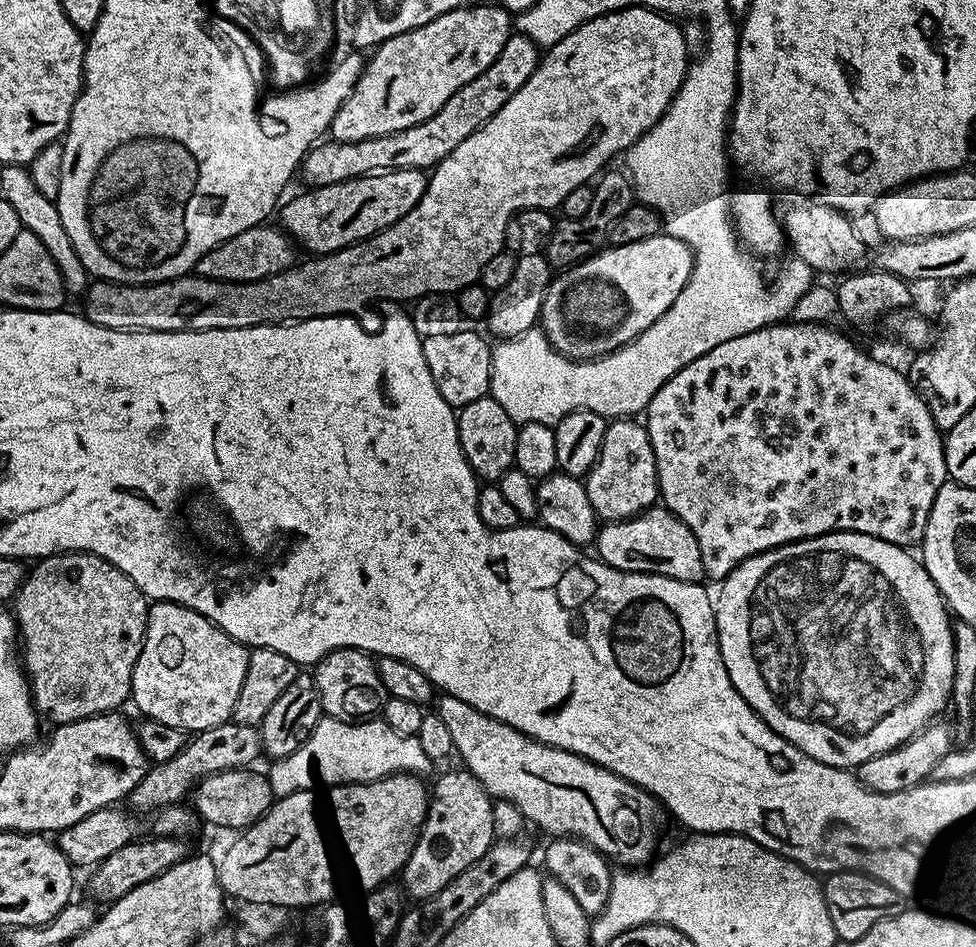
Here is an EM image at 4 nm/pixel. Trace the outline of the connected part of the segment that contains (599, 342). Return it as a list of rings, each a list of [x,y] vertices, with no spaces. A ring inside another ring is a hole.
[[[667,234],[651,236],[642,242],[605,246],[592,256],[580,260],[572,267],[553,275],[546,296],[538,327],[554,351],[569,360],[596,360],[608,352],[632,343],[632,339],[646,326],[654,326],[670,310],[670,302],[682,294],[692,273],[692,251],[686,242]]]

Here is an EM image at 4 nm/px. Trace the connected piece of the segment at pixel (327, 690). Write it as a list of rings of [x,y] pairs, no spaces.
[[[335,648],[315,664],[314,675],[325,717],[359,722],[375,717],[384,707],[386,693],[382,678],[378,678],[376,660],[367,652],[359,652],[357,648]]]

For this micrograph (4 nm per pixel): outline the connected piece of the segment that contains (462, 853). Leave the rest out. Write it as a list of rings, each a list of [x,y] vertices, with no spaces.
[[[466,770],[459,771],[444,772],[437,778],[436,785],[431,785],[428,816],[424,820],[423,826],[420,827],[420,836],[416,840],[414,850],[402,873],[403,891],[413,901],[419,902],[430,898],[434,894],[438,894],[438,890],[450,886],[450,882],[454,882],[454,878],[458,878],[458,874],[462,874],[462,870],[466,870],[466,866],[478,862],[478,858],[482,858],[482,854],[486,854],[486,850],[490,850],[490,846],[494,843],[496,831],[492,813],[493,797],[488,795],[488,791],[481,786],[478,778],[474,778],[474,774],[470,774]]]

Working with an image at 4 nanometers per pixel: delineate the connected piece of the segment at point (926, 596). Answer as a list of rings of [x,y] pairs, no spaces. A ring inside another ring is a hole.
[[[831,532],[825,536],[815,536],[809,540],[799,540],[793,544],[783,544],[769,552],[758,554],[754,558],[746,558],[746,562],[742,562],[735,570],[722,581],[719,585],[720,600],[715,601],[716,609],[716,633],[718,634],[718,642],[720,643],[720,653],[722,654],[722,662],[726,666],[726,670],[730,674],[730,682],[734,682],[734,686],[738,690],[738,694],[742,694],[744,701],[751,706],[757,714],[760,715],[770,726],[770,730],[774,730],[782,738],[786,738],[786,742],[790,742],[794,746],[798,746],[798,750],[802,750],[806,754],[810,754],[810,758],[814,758],[818,762],[826,762],[826,766],[834,766],[835,768],[847,768],[855,770],[859,764],[866,762],[866,758],[874,758],[878,754],[886,754],[890,750],[894,750],[898,746],[902,746],[912,736],[925,728],[926,725],[933,723],[937,719],[936,716],[945,707],[949,707],[952,698],[952,683],[954,682],[954,638],[952,637],[953,621],[950,619],[949,609],[944,602],[944,595],[938,590],[938,586],[930,578],[930,574],[925,570],[923,563],[919,559],[916,560],[911,556],[907,547],[891,544],[882,538],[874,538],[870,534],[858,534],[857,532]],[[758,580],[766,580],[760,588],[758,594],[758,602],[756,602],[756,588],[753,585]],[[770,580],[776,580],[776,588],[770,588]]]

